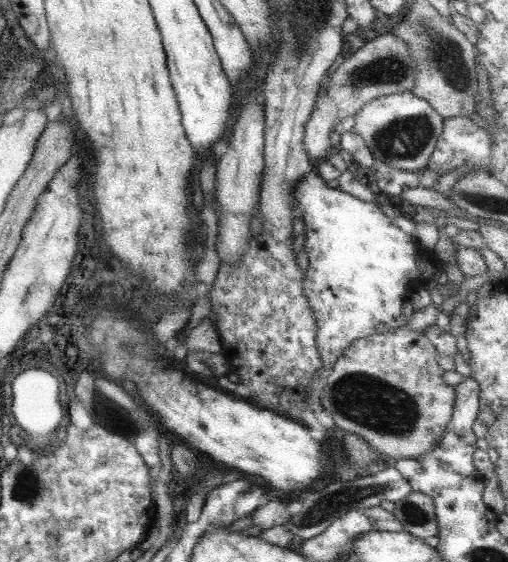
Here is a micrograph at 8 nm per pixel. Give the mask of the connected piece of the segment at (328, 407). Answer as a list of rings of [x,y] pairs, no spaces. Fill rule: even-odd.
[[[398,327],[389,331],[382,332],[382,334],[373,334],[364,338],[355,340],[348,348],[345,348],[341,353],[341,356],[333,364],[333,368],[325,373],[326,382],[321,389],[319,402],[325,413],[328,413],[337,428],[341,430],[347,430],[347,432],[353,432],[353,434],[359,434],[359,438],[363,438],[371,448],[375,448],[380,456],[387,456],[387,458],[417,458],[421,454],[425,454],[426,451],[433,450],[433,444],[435,440],[441,436],[441,432],[445,430],[446,424],[451,418],[451,412],[453,412],[453,387],[447,386],[443,379],[441,379],[443,371],[441,367],[437,365],[437,352],[435,348],[426,340],[423,332],[415,332],[406,327]]]

